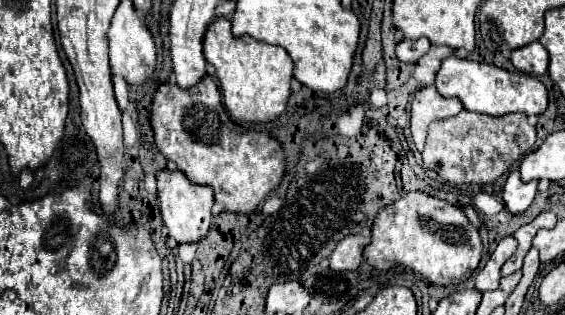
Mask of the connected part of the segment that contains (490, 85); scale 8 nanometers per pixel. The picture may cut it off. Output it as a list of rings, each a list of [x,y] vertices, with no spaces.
[[[455,55],[441,63],[435,87],[443,97],[461,99],[467,111],[487,113],[487,115],[505,115],[513,111],[521,111],[525,115],[541,115],[549,105],[547,87],[539,79],[525,73],[511,73],[495,65],[461,59]]]

